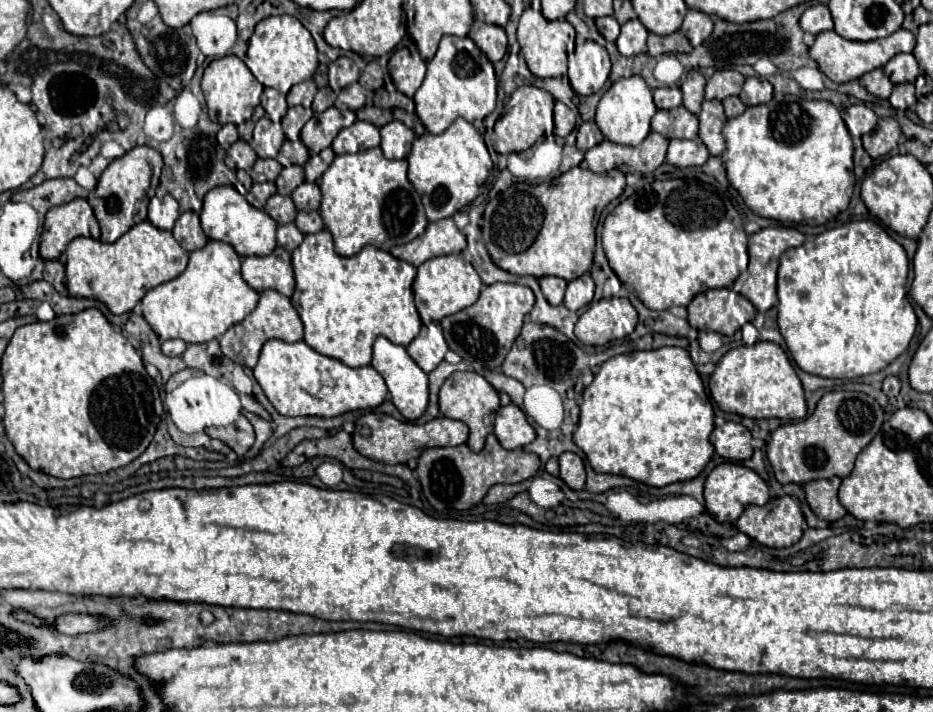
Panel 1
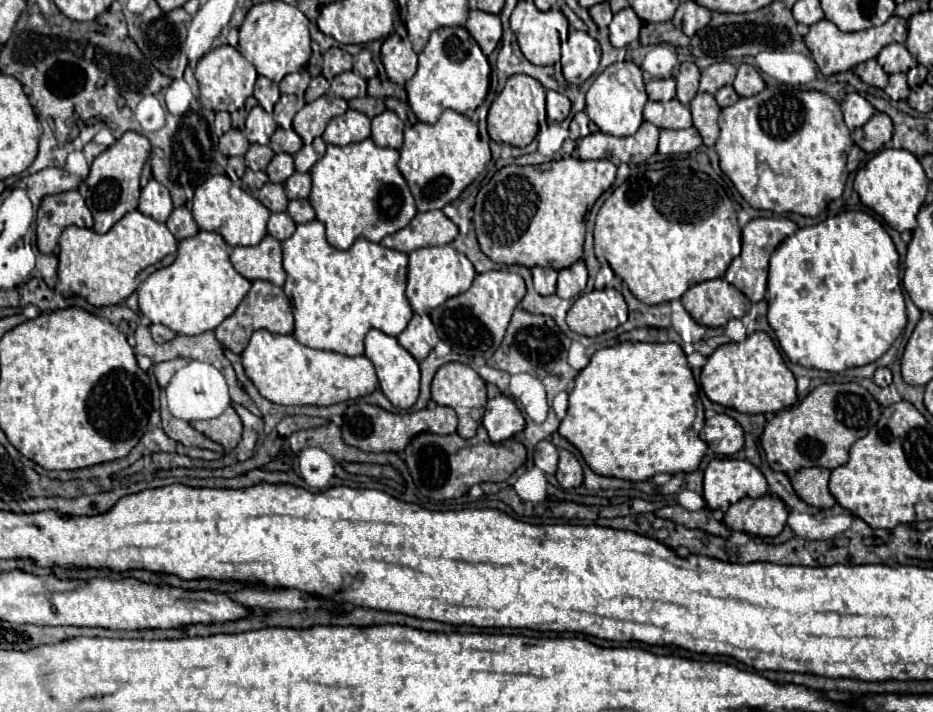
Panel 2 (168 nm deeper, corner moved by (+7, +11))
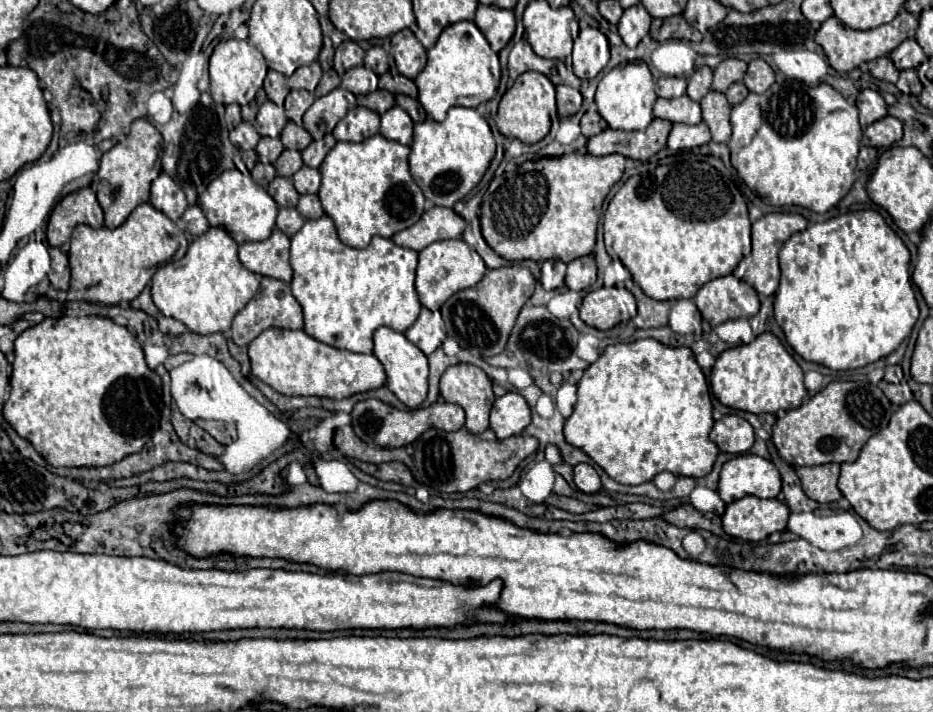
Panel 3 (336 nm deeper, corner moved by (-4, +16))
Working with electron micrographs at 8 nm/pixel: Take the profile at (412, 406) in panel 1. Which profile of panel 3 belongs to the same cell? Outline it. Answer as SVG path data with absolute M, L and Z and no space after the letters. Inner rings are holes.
M381 326L375 330L375 350L373 354L381 360L387 372L387 388L409 408L421 406L421 402L427 398L427 376L429 376L429 366L427 366L427 356L405 338L405 334L395 332L387 326Z

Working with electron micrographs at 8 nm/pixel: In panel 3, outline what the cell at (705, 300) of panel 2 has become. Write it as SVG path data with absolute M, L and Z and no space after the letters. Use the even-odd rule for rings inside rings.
M733 274L703 284L693 302L713 328L721 322L751 318L759 312L759 296L755 288Z

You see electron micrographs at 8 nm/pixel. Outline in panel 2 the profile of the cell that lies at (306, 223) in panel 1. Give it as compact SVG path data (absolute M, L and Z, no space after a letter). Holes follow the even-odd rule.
M294 199L288 205L288 215L294 219L294 223L308 223L314 219L314 209L308 199Z

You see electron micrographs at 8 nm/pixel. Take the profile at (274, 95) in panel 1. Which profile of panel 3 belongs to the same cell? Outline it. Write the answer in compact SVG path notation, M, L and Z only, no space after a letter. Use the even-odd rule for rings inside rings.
M269 70L267 72L267 78L265 78L265 84L263 84L267 96L271 102L275 102L277 106L283 106L283 100L285 96L289 94L289 88L287 88L287 78L275 70Z

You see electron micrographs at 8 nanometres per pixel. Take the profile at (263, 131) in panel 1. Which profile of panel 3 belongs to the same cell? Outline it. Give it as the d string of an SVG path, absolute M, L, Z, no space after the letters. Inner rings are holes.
M267 100L257 114L257 124L259 124L259 134L261 136L271 136L277 138L283 130L283 126L287 124L287 116L283 108L275 108L275 104L271 104L271 100Z

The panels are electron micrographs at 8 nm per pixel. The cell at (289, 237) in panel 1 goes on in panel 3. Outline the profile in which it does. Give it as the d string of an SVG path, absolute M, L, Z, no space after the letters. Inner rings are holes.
M281 208L277 216L277 228L285 232L287 236L293 236L301 226L305 224L305 218L295 208Z

